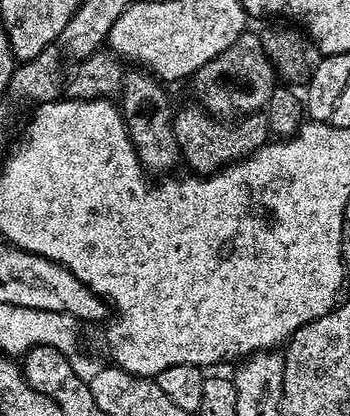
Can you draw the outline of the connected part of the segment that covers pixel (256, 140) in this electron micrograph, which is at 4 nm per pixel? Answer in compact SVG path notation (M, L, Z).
M200 105L185 107L182 111L180 108L173 117L173 132L177 143L183 148L184 162L189 162L188 170L202 177L212 176L226 164L237 163L248 155L254 155L271 139L269 121L265 113L243 115L236 121L222 121Z

